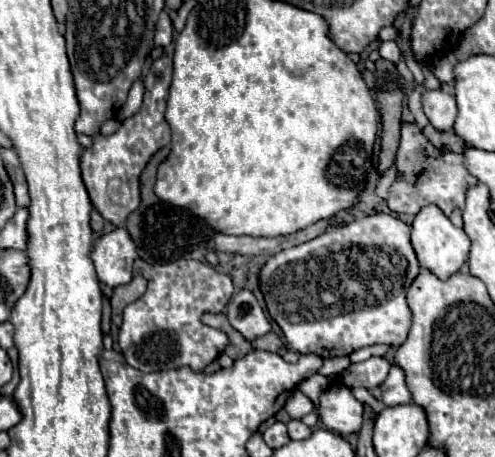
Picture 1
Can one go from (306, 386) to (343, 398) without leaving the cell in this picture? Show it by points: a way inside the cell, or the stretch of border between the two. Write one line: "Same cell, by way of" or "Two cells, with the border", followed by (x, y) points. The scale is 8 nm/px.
Two cells, with the border (316, 409), (320, 403), (320, 396), (329, 388), (331, 380)

